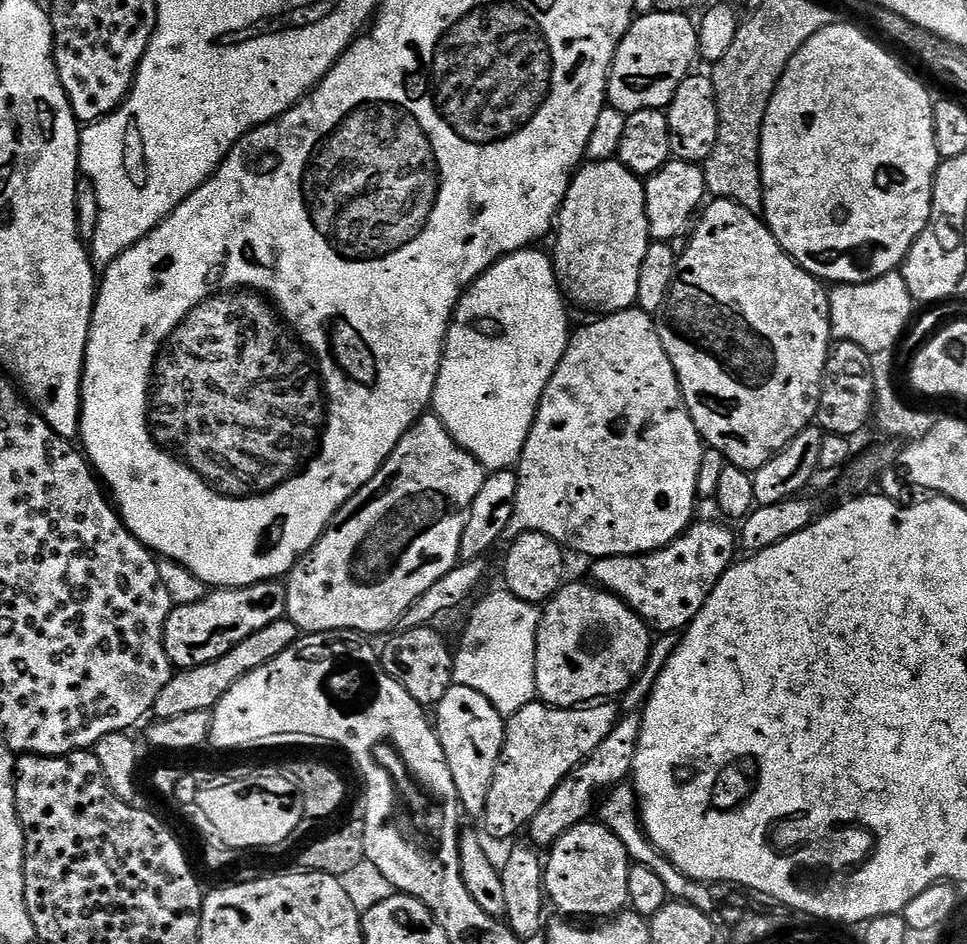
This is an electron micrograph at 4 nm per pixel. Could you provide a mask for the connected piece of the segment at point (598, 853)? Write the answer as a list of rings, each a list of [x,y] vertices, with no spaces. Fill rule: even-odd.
[[[592,820],[576,824],[554,843],[549,852],[551,854],[545,863],[545,893],[551,903],[553,901],[558,909],[570,915],[567,917],[584,916],[602,920],[619,915],[629,905],[629,870],[632,860],[623,840],[612,829]]]

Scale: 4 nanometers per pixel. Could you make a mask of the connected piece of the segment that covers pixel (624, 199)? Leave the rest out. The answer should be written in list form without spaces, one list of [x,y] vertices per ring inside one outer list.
[[[619,159],[592,160],[585,163],[572,177],[572,185],[568,188],[564,204],[558,213],[555,236],[556,278],[560,281],[565,297],[573,305],[581,304],[584,308],[593,308],[596,314],[607,314],[626,310],[639,301],[638,282],[650,243],[646,194],[644,180],[634,175]]]

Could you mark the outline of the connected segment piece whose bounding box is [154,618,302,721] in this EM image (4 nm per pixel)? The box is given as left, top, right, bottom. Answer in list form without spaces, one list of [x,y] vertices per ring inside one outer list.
[[[285,618],[278,622],[270,622],[270,626],[258,630],[258,634],[250,634],[250,638],[246,638],[246,642],[238,642],[238,646],[234,646],[234,650],[222,654],[222,658],[218,658],[214,662],[206,662],[202,666],[177,671],[172,680],[166,682],[166,686],[162,686],[162,694],[158,694],[154,709],[155,719],[163,721],[188,714],[190,711],[206,711],[215,708],[216,703],[222,698],[222,694],[226,694],[226,690],[230,690],[230,686],[234,686],[234,682],[238,682],[246,674],[266,666],[266,662],[278,658],[278,654],[282,654],[282,650],[290,647],[295,640],[300,639],[301,635],[300,629],[294,626],[292,620]]]

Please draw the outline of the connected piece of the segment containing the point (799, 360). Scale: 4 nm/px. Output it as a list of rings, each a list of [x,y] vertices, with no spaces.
[[[716,198],[711,202],[712,205],[709,203],[703,209],[704,217],[702,212],[695,221],[694,231],[691,233],[692,241],[689,242],[688,249],[679,253],[676,281],[672,283],[672,293],[668,295],[668,301],[663,306],[658,327],[664,349],[676,370],[684,401],[690,410],[690,418],[694,418],[694,426],[700,431],[701,440],[707,447],[721,452],[731,467],[755,473],[757,468],[761,468],[766,462],[770,462],[770,458],[777,456],[803,428],[809,427],[815,421],[816,411],[820,405],[820,388],[824,385],[824,371],[828,365],[828,353],[834,343],[831,330],[830,292],[821,281],[811,276],[785,252],[768,225],[757,213],[746,210],[746,206],[738,206],[738,202],[733,200]]]

